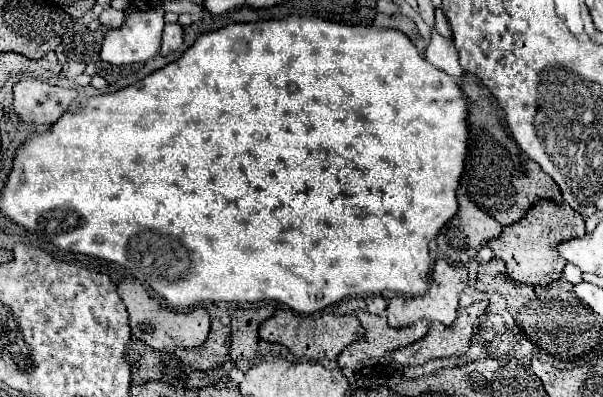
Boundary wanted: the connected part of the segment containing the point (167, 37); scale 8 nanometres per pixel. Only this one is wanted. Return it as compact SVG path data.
M166 23L162 33L162 55L168 55L170 51L176 51L182 45L182 27L178 23Z

